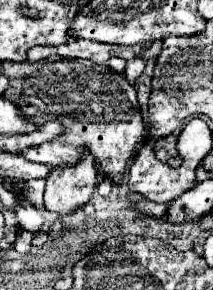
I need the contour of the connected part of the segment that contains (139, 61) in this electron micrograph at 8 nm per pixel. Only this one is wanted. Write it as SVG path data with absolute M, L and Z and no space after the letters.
M133 58L133 60L127 60L127 68L125 68L125 74L127 74L127 80L133 84L135 78L143 72L143 58Z

